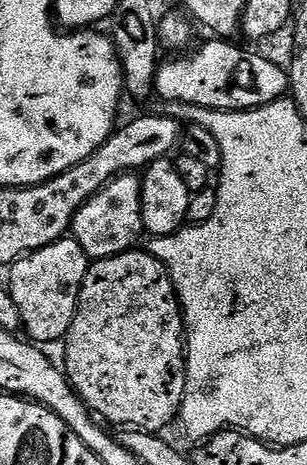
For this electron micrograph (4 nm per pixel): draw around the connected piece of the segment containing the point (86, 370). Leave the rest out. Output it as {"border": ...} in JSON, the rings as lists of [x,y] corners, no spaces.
{"border":[[[133,251],[122,255],[114,255],[113,257],[101,257],[89,264],[84,274],[84,282],[80,288],[80,298],[76,301],[76,313],[72,316],[68,336],[63,338],[63,345],[64,361],[62,360],[62,368],[68,380],[72,382],[72,388],[76,390],[77,395],[84,400],[85,405],[92,410],[93,414],[97,418],[103,419],[109,426],[124,425],[120,427],[140,429],[144,433],[159,434],[164,431],[160,429],[166,428],[171,421],[175,422],[179,418],[182,399],[186,391],[186,371],[188,370],[184,315],[180,308],[180,301],[176,297],[176,288],[168,274],[168,268],[157,257],[152,256],[151,253]]]}

